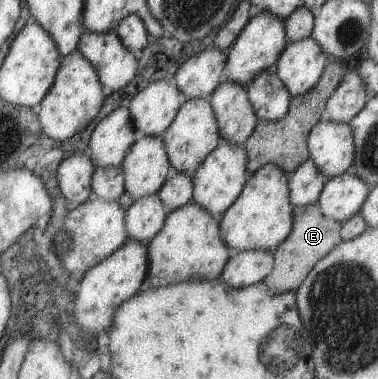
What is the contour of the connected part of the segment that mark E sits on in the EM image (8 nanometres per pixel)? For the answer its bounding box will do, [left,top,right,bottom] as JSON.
[263,203,341,294]

